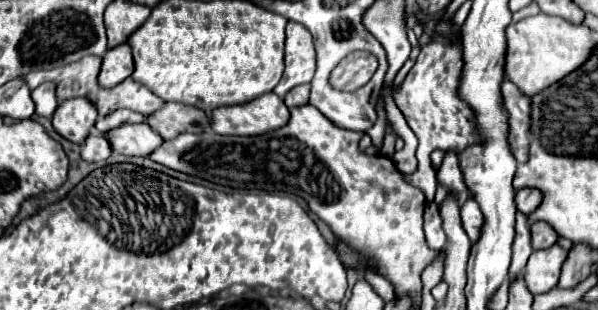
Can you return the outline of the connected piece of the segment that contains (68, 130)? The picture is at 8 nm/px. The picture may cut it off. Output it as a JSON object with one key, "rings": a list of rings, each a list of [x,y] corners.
{"rings":[[[86,97],[66,99],[58,105],[52,117],[52,125],[64,139],[82,145],[86,135],[94,127],[96,115],[98,115],[96,107]]]}

